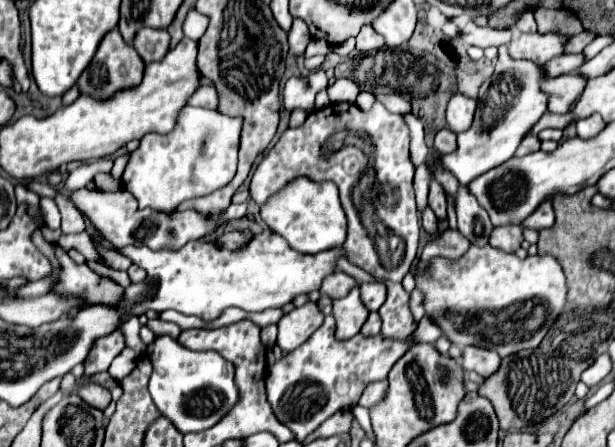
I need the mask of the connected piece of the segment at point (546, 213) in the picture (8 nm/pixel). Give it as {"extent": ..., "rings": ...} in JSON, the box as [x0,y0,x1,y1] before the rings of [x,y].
{"extent":[522,200,554,230],"rings":[[[550,200],[542,202],[542,206],[536,210],[536,214],[528,216],[524,222],[522,222],[522,228],[530,228],[530,230],[544,230],[544,228],[550,228],[554,224],[554,210],[552,210],[552,204]]]}

